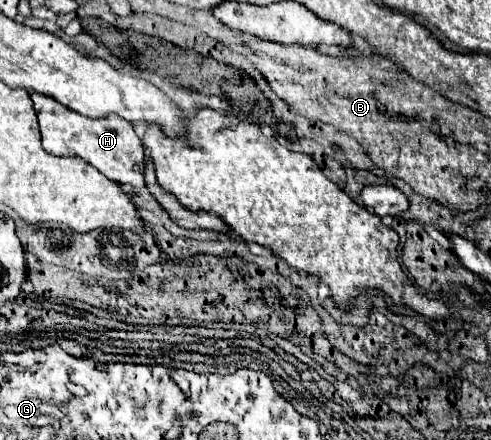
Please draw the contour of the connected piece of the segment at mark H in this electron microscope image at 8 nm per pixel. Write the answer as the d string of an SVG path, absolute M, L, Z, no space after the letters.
M33 94L31 96L35 104L35 112L39 118L43 148L53 156L77 156L95 166L101 174L107 178L129 184L135 188L143 188L143 158L145 148L137 134L133 132L131 122L123 120L121 116L107 116L107 118L87 118L71 108L65 108L63 104L57 104L57 100L49 100L49 96Z

